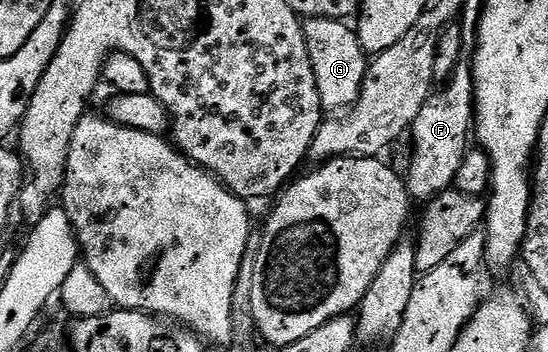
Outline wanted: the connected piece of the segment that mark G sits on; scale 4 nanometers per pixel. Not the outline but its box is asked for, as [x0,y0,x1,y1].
[302,17,368,113]

